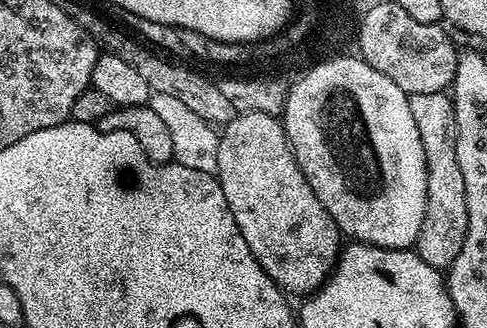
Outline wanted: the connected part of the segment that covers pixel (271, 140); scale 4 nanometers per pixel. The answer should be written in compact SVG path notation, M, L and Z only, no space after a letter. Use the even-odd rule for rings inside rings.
M237 114L220 132L218 166L214 175L220 181L222 194L226 194L230 214L234 214L238 230L242 230L242 238L246 238L246 246L250 246L250 254L254 254L268 277L288 294L311 294L323 288L340 259L342 233L322 202L318 202L314 190L310 190L310 182L306 182L294 158L283 123L270 114Z

